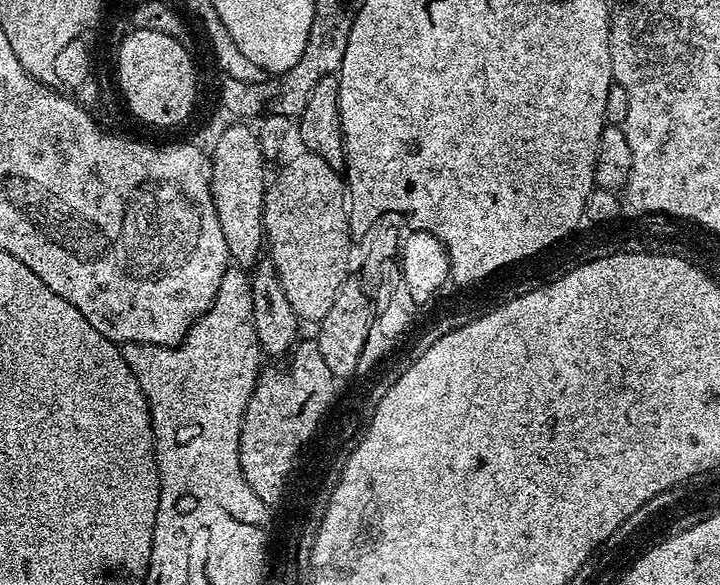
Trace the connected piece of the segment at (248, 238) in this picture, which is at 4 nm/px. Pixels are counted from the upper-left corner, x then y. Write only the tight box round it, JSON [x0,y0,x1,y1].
[211,122,266,270]

